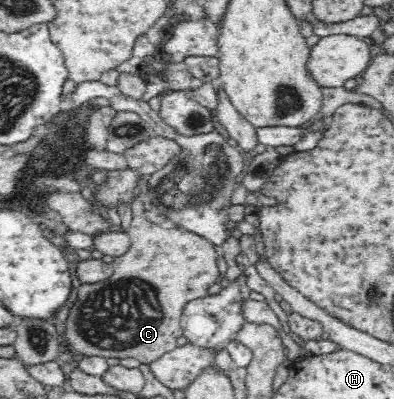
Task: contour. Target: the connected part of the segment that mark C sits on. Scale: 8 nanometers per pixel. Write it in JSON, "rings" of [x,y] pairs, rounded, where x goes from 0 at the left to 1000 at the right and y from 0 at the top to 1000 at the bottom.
{"rings":[[[348,486],[330,509],[335,551],[317,576],[327,594],[327,622],[320,634],[292,644],[282,659],[289,684],[254,709],[213,709],[195,719],[193,754],[173,779],[165,840],[188,882],[211,892],[274,897],[340,897],[360,912],[388,910],[421,885],[449,875],[452,850],[464,840],[459,820],[467,769],[475,759],[528,739],[533,714],[558,694],[553,634],[548,617],[500,584],[439,566],[401,564],[368,544],[363,494]]]}

